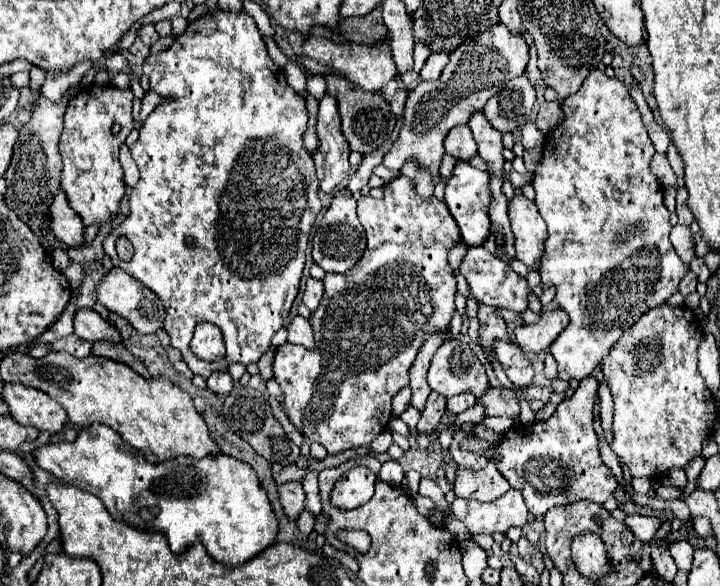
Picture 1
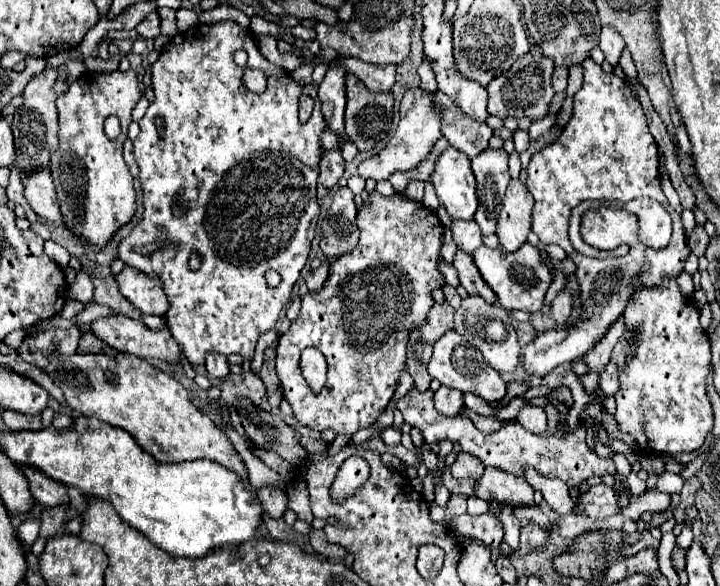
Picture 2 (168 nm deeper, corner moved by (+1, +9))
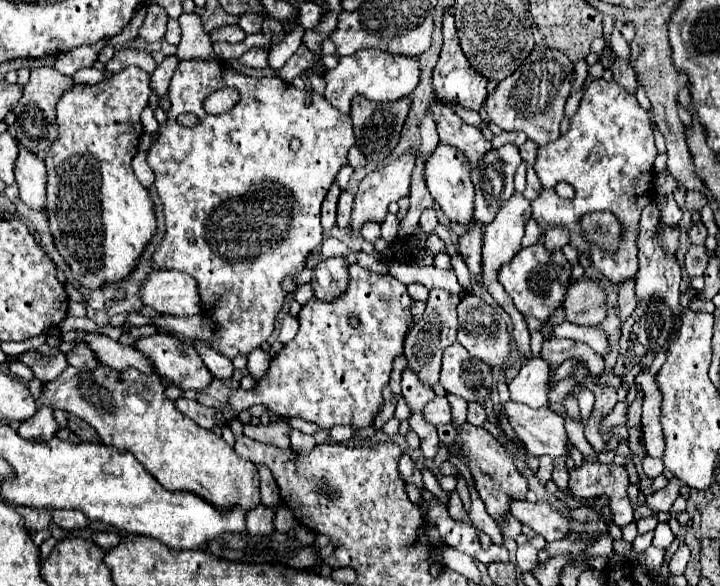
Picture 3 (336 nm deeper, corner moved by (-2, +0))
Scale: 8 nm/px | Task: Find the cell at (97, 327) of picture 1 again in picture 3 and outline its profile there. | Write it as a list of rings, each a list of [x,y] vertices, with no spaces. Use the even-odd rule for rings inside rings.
[[[155,334],[149,338],[141,338],[137,340],[135,348],[141,348],[141,352],[149,356],[155,372],[161,378],[173,382],[183,390],[201,392],[213,382],[211,372],[207,372],[207,366],[203,364],[195,348],[181,344],[171,336]]]

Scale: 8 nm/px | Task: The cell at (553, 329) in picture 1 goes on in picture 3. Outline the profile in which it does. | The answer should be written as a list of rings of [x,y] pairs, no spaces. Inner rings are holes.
[[[579,278],[571,284],[565,300],[567,320],[583,326],[597,326],[607,316],[605,290],[593,278]]]

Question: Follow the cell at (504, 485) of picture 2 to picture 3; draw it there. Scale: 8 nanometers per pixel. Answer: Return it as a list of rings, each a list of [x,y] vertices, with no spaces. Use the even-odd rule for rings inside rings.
[[[517,500],[511,506],[511,516],[517,518],[521,524],[531,526],[547,542],[563,540],[569,536],[569,518],[547,502]]]

